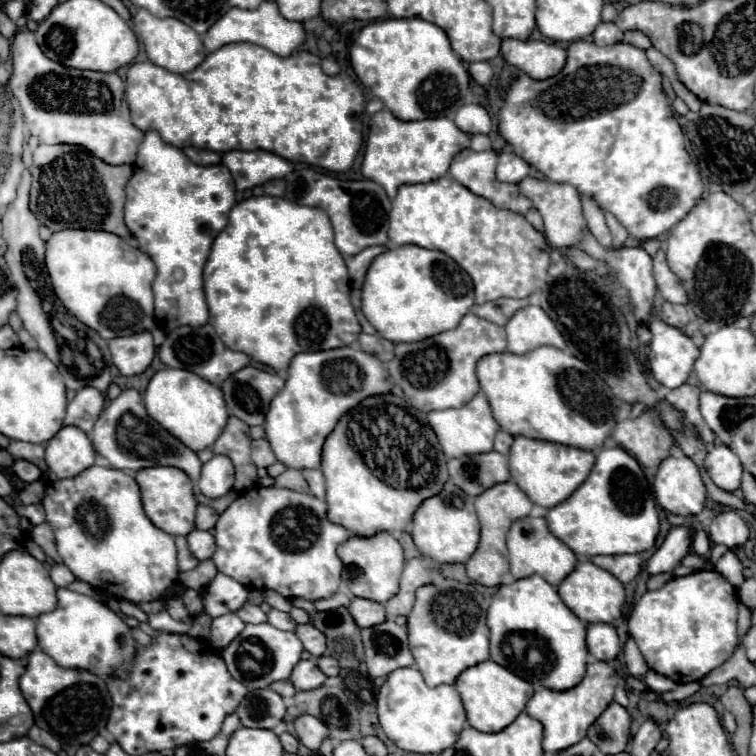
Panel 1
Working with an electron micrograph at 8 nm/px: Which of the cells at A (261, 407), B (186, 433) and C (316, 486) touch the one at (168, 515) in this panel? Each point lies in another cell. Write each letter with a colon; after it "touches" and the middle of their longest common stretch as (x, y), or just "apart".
A: apart
B: apart
C: apart

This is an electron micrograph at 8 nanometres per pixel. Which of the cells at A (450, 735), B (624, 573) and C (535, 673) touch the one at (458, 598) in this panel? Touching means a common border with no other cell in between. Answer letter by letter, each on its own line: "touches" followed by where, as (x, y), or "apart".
A: touches (430, 686)
B: apart
C: touches (489, 631)

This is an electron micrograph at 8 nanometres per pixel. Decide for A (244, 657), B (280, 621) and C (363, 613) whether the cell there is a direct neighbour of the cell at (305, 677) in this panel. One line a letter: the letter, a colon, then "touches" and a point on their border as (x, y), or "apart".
A: touches (293, 669)
B: apart
C: apart

